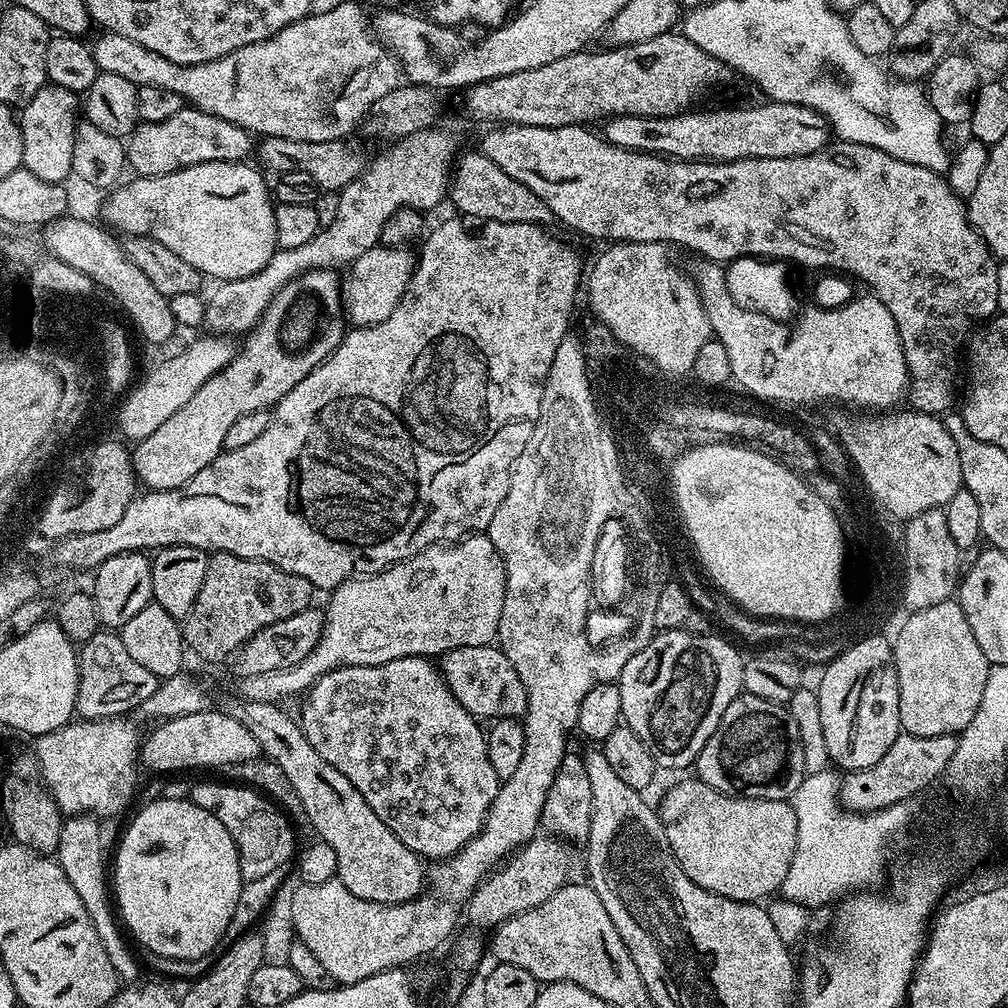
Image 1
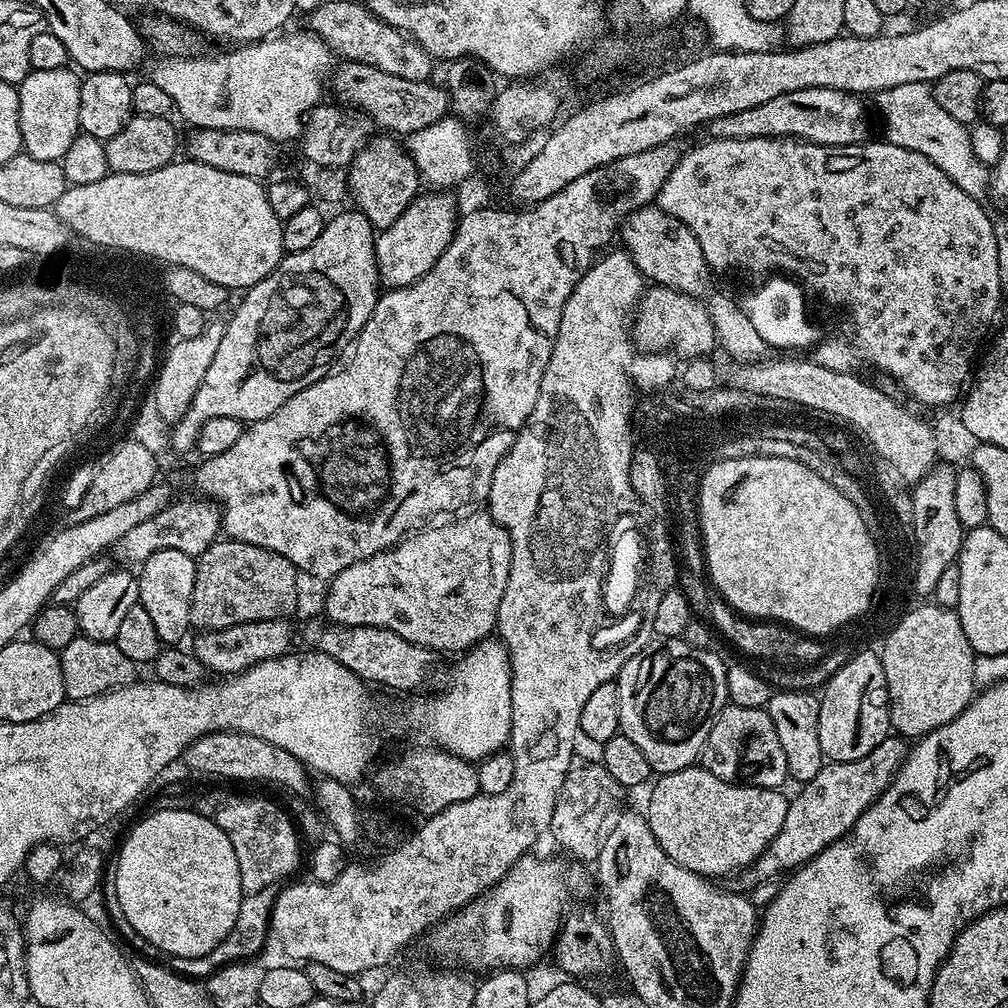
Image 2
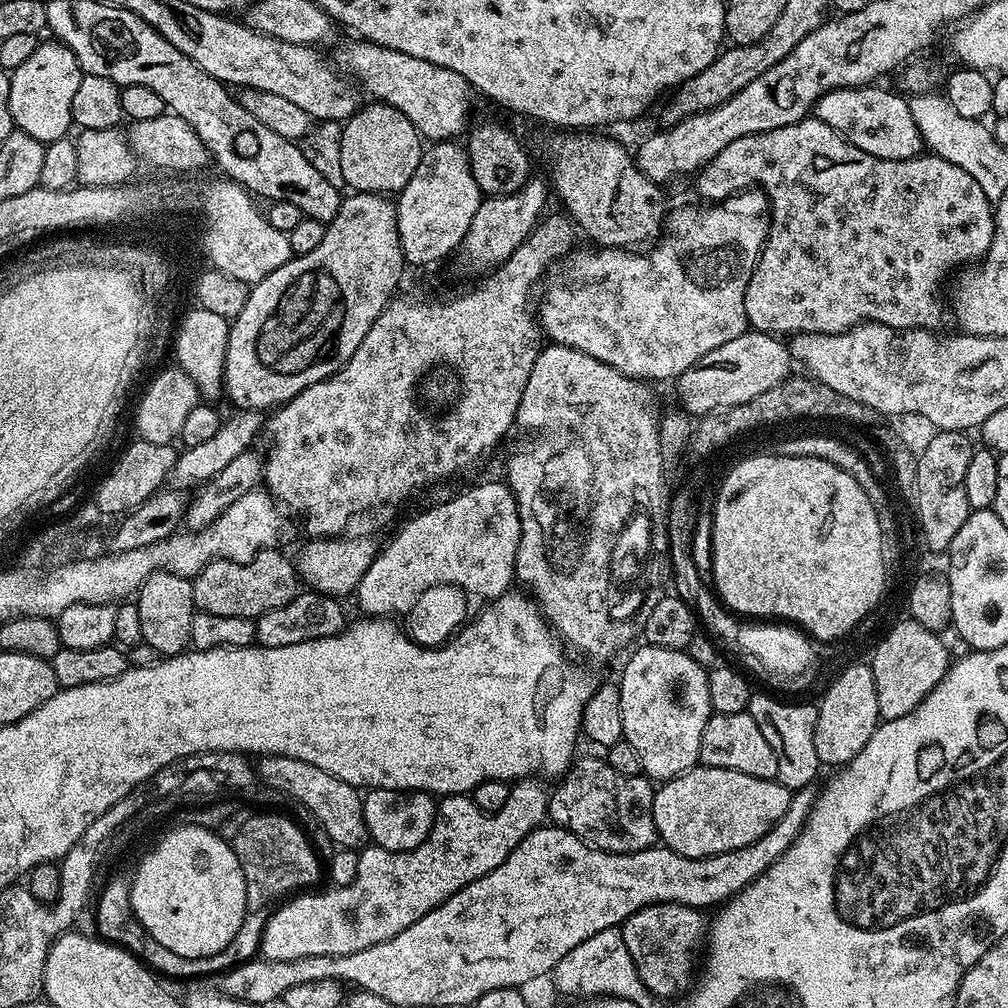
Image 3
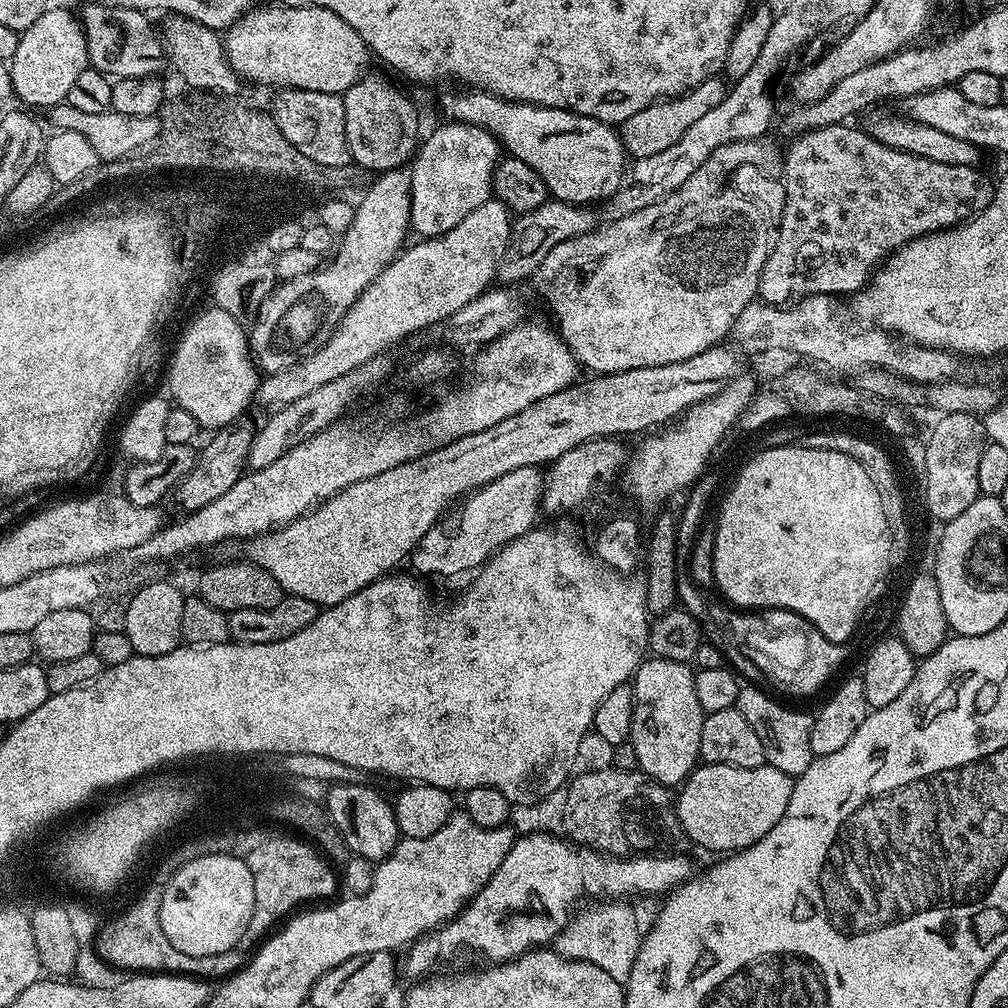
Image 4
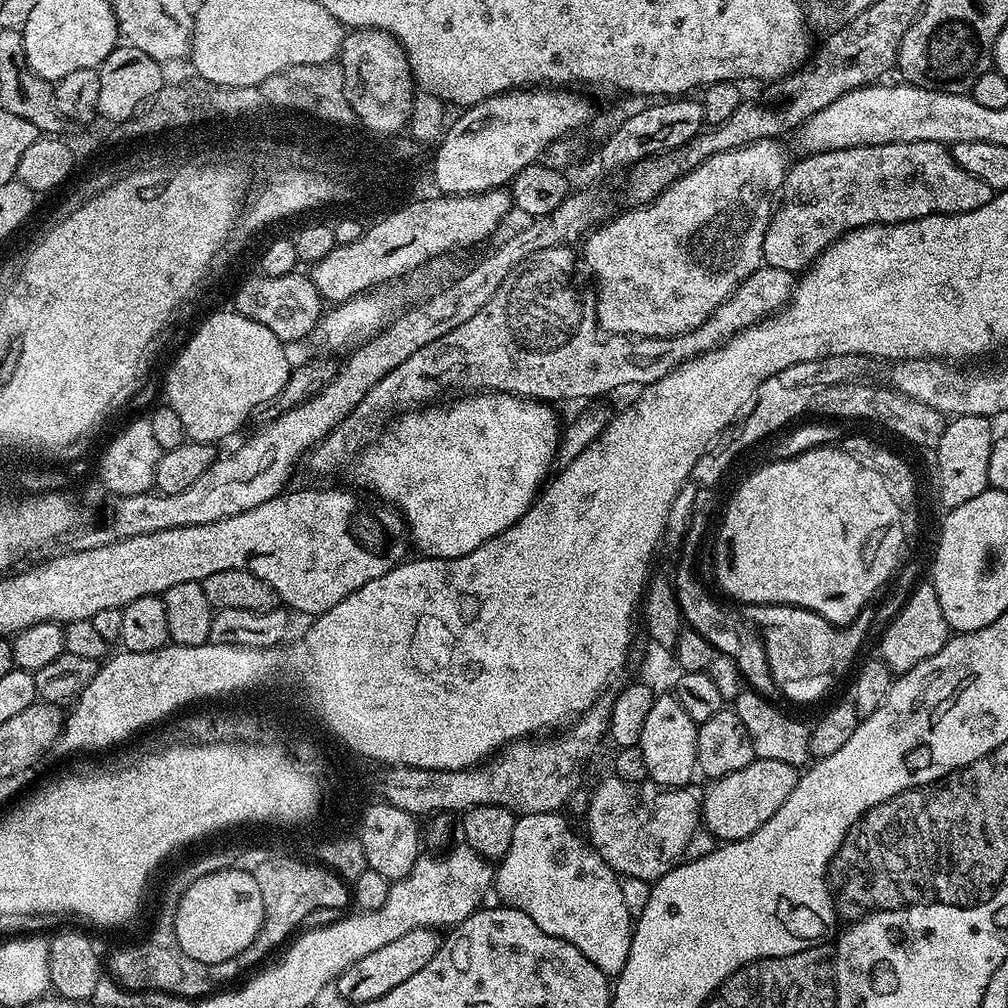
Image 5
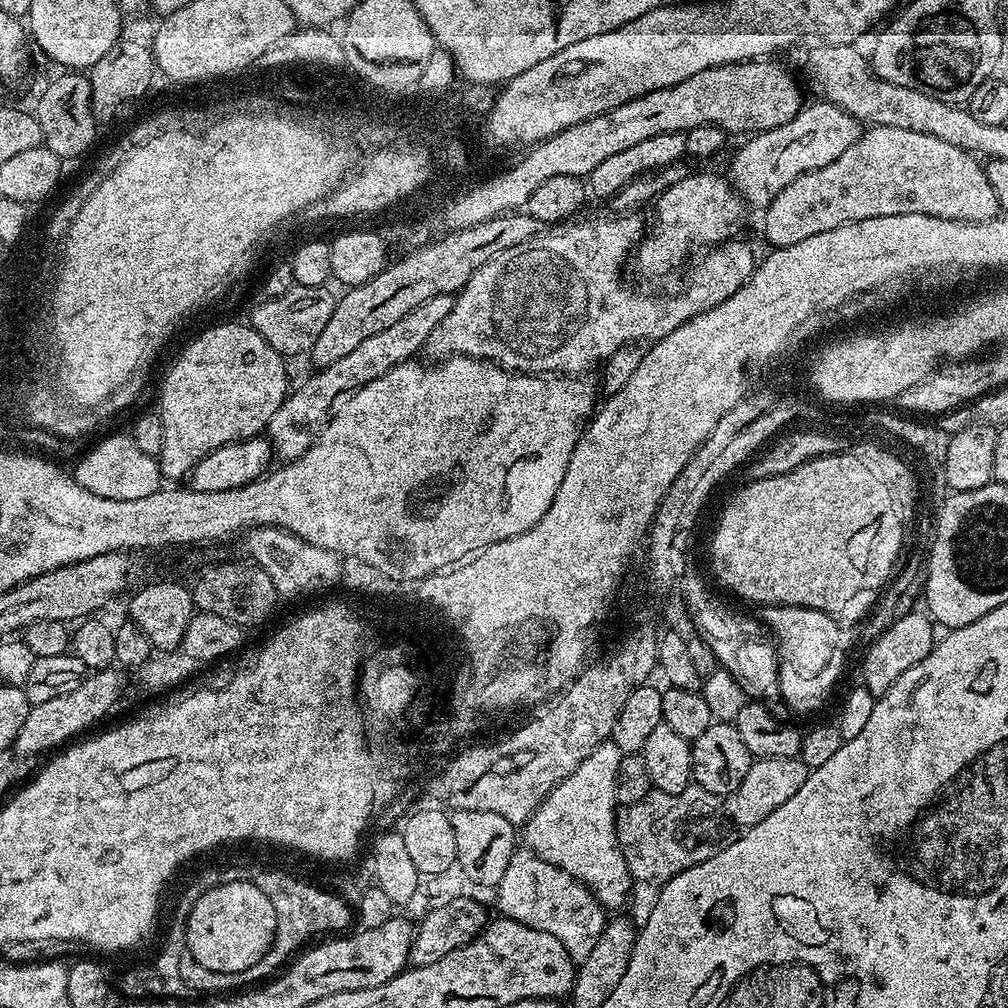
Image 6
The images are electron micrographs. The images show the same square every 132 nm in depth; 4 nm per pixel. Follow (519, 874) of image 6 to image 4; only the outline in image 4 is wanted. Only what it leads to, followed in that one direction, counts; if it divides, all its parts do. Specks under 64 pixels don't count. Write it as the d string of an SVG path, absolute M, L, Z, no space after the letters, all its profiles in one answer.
M620 900L602 902L569 921L556 936L552 948L567 960L586 961L610 974L615 981L625 983L632 972L642 939L642 927L635 912Z

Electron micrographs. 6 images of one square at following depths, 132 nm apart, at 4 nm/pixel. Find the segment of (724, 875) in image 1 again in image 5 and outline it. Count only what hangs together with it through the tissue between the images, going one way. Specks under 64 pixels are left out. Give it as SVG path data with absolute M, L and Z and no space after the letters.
M754 759L750 766L742 766L742 770L734 770L734 774L726 774L721 780L713 780L707 785L708 793L702 796L704 825L717 841L745 840L778 814L782 802L790 798L790 790L794 790L799 780L797 765Z

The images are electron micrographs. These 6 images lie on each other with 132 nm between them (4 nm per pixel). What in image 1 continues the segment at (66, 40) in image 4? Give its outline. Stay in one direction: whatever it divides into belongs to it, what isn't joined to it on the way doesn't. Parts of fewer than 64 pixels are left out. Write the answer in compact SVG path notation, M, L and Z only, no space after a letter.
M45 83L38 94L34 94L34 98L23 105L18 119L22 130L22 167L30 170L30 174L37 178L42 178L42 182L63 184L72 174L74 162L74 134L78 123L77 93L57 84Z

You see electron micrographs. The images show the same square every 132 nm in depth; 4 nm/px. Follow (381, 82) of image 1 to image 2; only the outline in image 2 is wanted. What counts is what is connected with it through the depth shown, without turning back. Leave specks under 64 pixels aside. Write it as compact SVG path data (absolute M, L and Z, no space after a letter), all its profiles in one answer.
M307 30L284 35L244 42L217 56L160 56L146 76L170 94L175 115L192 128L257 132L277 142L296 142L304 121L326 92L326 74L333 71L334 53Z

